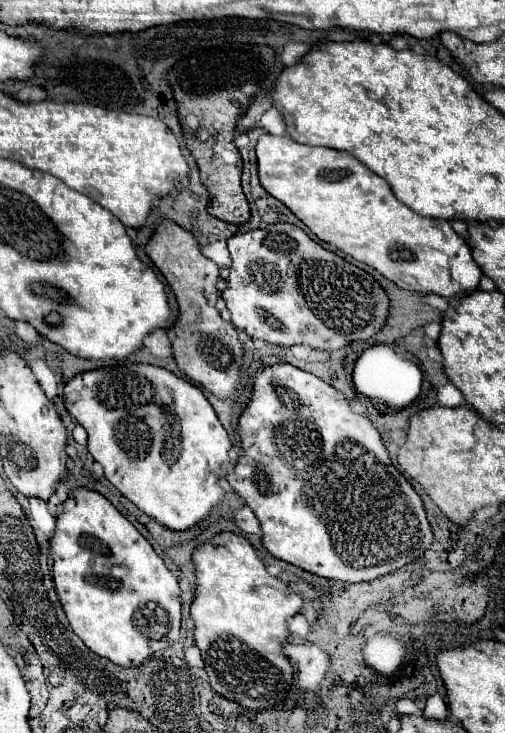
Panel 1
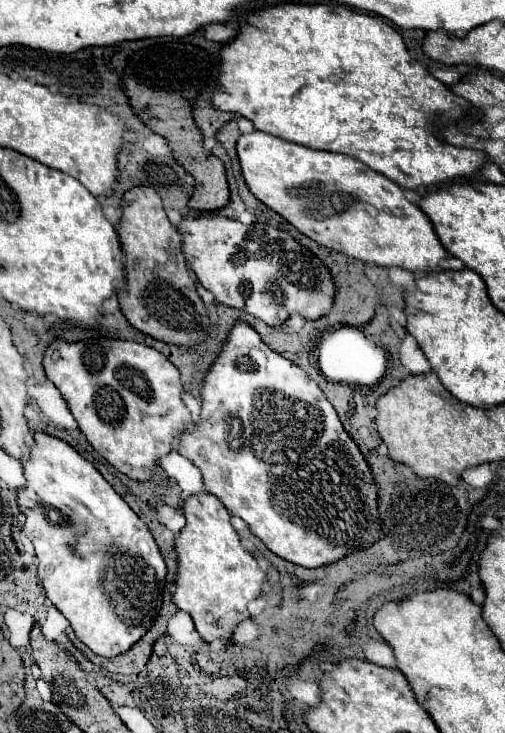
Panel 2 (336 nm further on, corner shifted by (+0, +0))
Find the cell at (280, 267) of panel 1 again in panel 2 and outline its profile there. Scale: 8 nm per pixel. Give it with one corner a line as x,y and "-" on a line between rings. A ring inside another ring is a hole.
219,214
183,218
179,232
183,236
183,254
191,270
203,288
223,306
247,312
273,328
285,324
291,314
299,314
305,320
319,320
333,308
333,294
337,296
333,276
329,276
323,262
289,232
269,224
245,226

